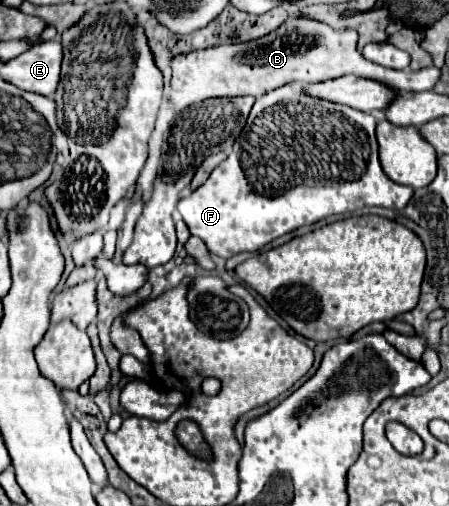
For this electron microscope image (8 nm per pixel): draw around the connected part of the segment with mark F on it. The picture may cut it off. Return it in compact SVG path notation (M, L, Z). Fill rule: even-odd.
M284 85L280 89L274 89L274 91L268 91L264 93L262 97L256 99L252 111L250 111L250 117L248 117L248 123L246 127L242 129L240 137L234 141L234 147L232 147L232 153L226 157L226 161L222 161L212 173L210 177L206 179L204 185L200 185L190 197L184 197L180 199L178 203L178 211L184 219L184 223L188 225L190 233L200 237L206 245L208 245L208 251L218 255L218 257L232 257L240 251L258 251L262 245L274 241L276 237L284 235L284 233L290 233L302 225L310 225L310 223L316 223L328 215L336 215L336 213L346 213L346 211L354 211L354 209L362 209L362 207L386 207L386 209L402 209L408 205L408 201L412 199L412 189L410 187L404 187L404 185L398 185L394 181L390 181L380 163L378 163L378 143L376 143L376 137L374 137L374 127L376 127L376 119L368 113L360 113L356 109L348 109L346 105L332 105L330 101L312 101L312 97L304 97L304 93L300 93L300 87L292 87L292 85Z

